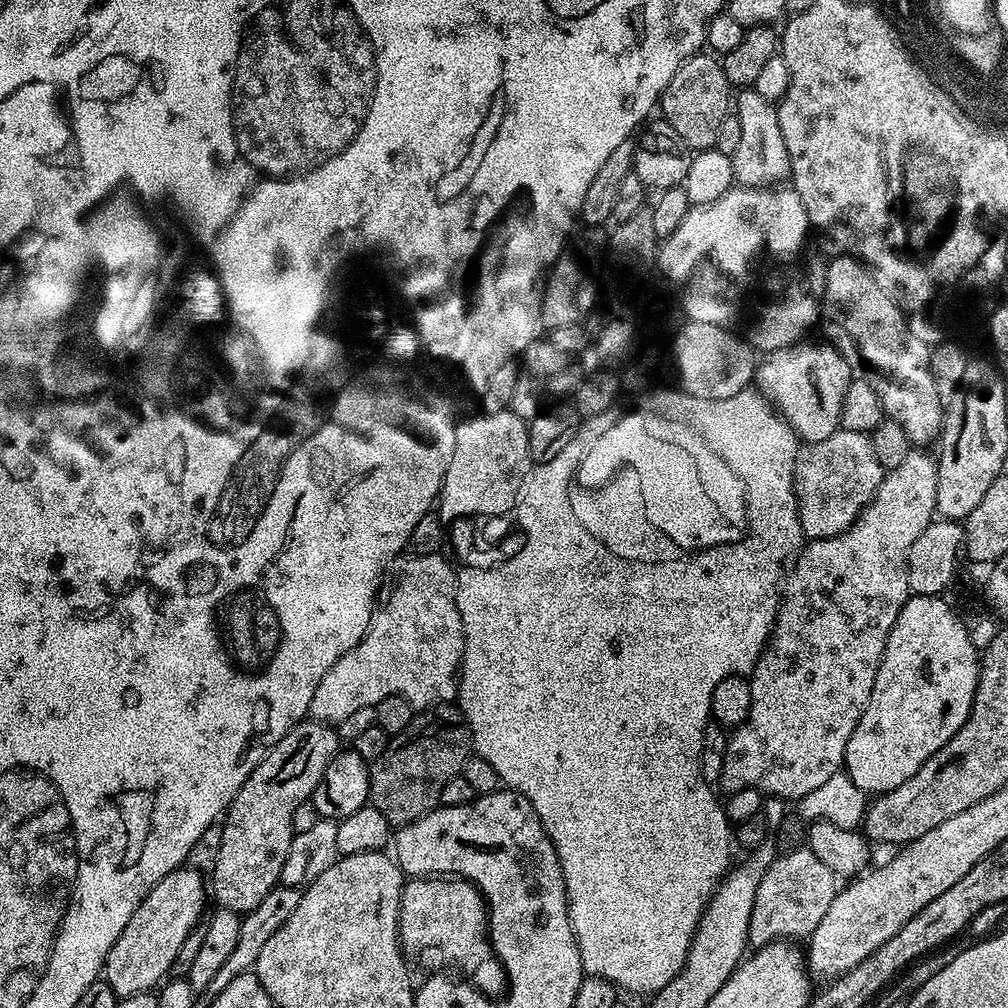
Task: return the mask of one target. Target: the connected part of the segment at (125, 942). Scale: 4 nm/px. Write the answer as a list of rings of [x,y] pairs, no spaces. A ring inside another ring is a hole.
[[[188,867],[175,868],[153,886],[150,894],[142,898],[138,910],[134,910],[134,918],[126,922],[126,930],[118,934],[118,942],[114,942],[109,950],[104,960],[102,979],[112,987],[116,997],[153,991],[171,973],[172,963],[186,934],[201,923],[205,915],[206,880]]]

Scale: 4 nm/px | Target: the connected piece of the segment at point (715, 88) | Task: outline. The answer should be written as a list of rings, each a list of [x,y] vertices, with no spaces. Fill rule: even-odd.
[[[704,55],[691,56],[678,66],[658,105],[659,115],[670,125],[676,137],[692,150],[715,148],[722,118],[730,114],[730,85],[723,63],[715,55]]]

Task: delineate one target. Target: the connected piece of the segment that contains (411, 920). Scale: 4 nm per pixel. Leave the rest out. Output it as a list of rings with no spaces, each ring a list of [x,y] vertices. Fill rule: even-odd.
[[[412,878],[407,881],[400,895],[400,946],[409,961],[421,960],[426,967],[432,968],[428,970],[444,970],[440,968],[457,968],[461,972],[461,977],[467,978],[472,987],[477,992],[484,993],[489,998],[500,998],[505,995],[508,987],[508,975],[504,973],[504,965],[500,963],[496,952],[492,949],[491,939],[486,935],[488,931],[488,906],[484,903],[484,896],[480,893],[480,889],[476,885],[471,884],[468,880],[459,878]]]

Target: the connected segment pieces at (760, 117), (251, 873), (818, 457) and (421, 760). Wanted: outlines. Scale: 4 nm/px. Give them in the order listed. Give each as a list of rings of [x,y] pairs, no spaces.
[[[755,87],[745,88],[735,93],[734,115],[742,126],[738,150],[734,150],[731,157],[735,183],[745,188],[762,188],[787,181],[790,176],[790,158],[786,154],[786,142],[782,142],[782,126],[778,126],[776,104],[762,98]]]
[[[311,718],[305,719],[303,722],[295,724],[289,732],[286,733],[278,743],[269,748],[268,752],[262,758],[262,762],[250,774],[250,778],[246,778],[246,782],[242,782],[242,786],[238,790],[238,794],[232,799],[232,803],[226,809],[226,815],[223,817],[222,825],[224,829],[220,832],[220,849],[216,852],[216,865],[212,868],[212,880],[210,876],[210,892],[216,895],[216,904],[222,908],[228,908],[232,912],[245,913],[254,910],[254,906],[258,906],[258,902],[262,902],[262,898],[266,898],[266,894],[270,894],[270,890],[280,884],[280,875],[282,874],[283,863],[286,862],[287,851],[290,850],[291,840],[293,838],[292,831],[292,815],[298,806],[302,806],[302,802],[312,799],[314,790],[318,786],[318,782],[322,778],[322,774],[326,770],[326,766],[341,751],[342,741],[338,735],[337,729],[331,724],[326,724]]]
[[[843,430],[830,434],[826,442],[799,449],[794,470],[796,509],[808,540],[834,538],[848,529],[872,500],[884,480],[885,470],[875,457],[872,441],[862,432]]]
[[[441,702],[431,708],[417,711],[412,717],[410,726],[406,726],[402,734],[389,739],[386,750],[382,750],[382,758],[371,761],[368,770],[369,801],[378,810],[382,810],[382,814],[386,814],[388,823],[393,826],[414,822],[419,816],[425,816],[440,804],[442,786],[446,786],[450,778],[463,773],[464,764],[473,752],[472,735],[459,707]]]

